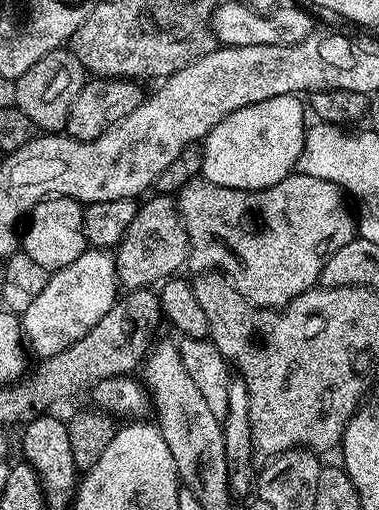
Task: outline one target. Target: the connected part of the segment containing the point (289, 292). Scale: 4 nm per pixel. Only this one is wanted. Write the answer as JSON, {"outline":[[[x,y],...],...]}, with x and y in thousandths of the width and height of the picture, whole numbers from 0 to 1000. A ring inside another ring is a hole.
{"outline":[[[797,333],[781,335],[776,341],[752,347],[744,357],[739,357],[731,365],[710,365],[699,373],[689,373],[686,376],[639,376],[636,373],[615,373],[612,369],[596,369],[594,365],[573,365],[562,357],[551,357],[549,353],[538,353],[533,349],[517,349],[496,357],[496,361],[475,373],[467,380],[467,406],[472,410],[472,425],[478,427],[478,435],[488,443],[488,451],[493,453],[493,475],[499,480],[499,525],[507,525],[507,535],[533,537],[538,533],[554,533],[559,527],[570,525],[580,535],[596,539],[599,547],[609,551],[612,557],[628,565],[631,575],[644,580],[660,596],[678,596],[686,604],[723,604],[728,608],[747,602],[747,598],[760,596],[765,588],[773,584],[784,584],[799,573],[813,573],[818,565],[834,563],[842,557],[842,539],[847,537],[847,529],[858,522],[858,514],[865,506],[876,502],[889,490],[900,490],[900,482],[910,482],[910,475],[921,475],[923,471],[939,469],[942,463],[942,431],[931,422],[926,424],[926,416],[916,410],[918,394],[910,390],[910,378],[905,371],[892,369],[887,361],[879,357],[858,357],[858,349],[826,349],[823,345],[805,343]]]}

